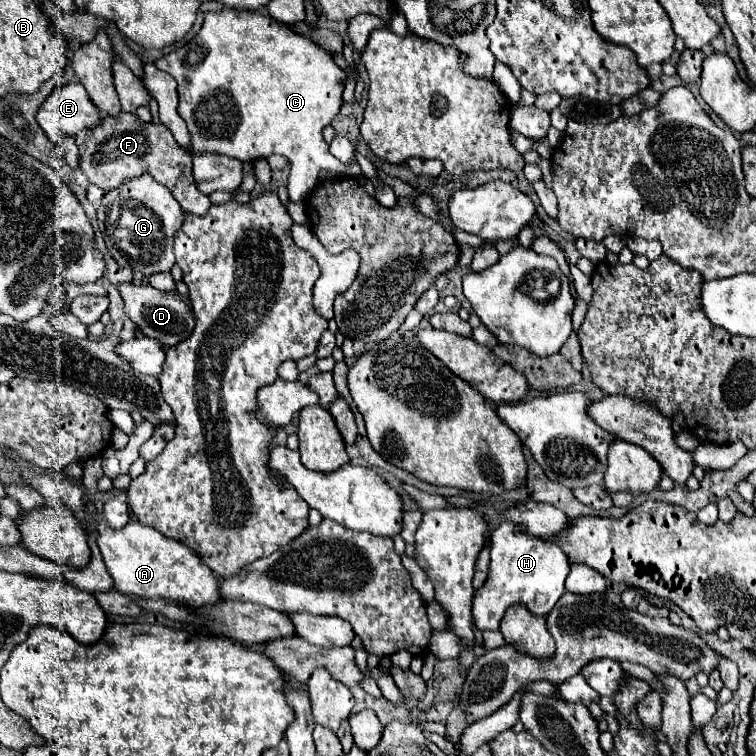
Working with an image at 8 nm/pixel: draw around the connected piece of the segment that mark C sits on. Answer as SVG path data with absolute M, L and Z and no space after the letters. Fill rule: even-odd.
M223 8L221 12L205 12L205 20L203 20L203 26L199 30L199 34L187 42L185 46L161 56L155 66L159 70L165 70L167 74L171 74L177 82L177 92L179 92L179 106L177 106L177 112L179 116L187 122L187 128L191 132L191 154L195 152L217 152L217 154L225 154L225 156L231 156L231 158L237 158L241 162L255 162L259 158L269 158L271 154L281 154L285 156L289 162L291 162L291 172L289 172L289 198L297 204L303 204L305 202L305 196L309 196L309 192L315 188L315 178L319 176L319 172L323 170L331 170L331 172L337 172L337 174L357 174L359 172L359 164L353 160L351 164L343 164L339 160L335 160L335 156L329 152L329 144L323 140L322 130L337 116L343 100L341 100L341 94L343 94L343 88L345 88L345 80L347 80L347 74L333 62L331 54L325 52L319 44L315 44L311 38L295 32L293 28L285 26L285 24L279 24L275 22L269 14L263 14L259 10L235 10L235 8Z

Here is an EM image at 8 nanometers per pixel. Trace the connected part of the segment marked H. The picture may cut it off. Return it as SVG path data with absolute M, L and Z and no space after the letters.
M503 520L491 534L491 566L487 582L475 592L473 620L479 630L499 630L505 610L519 602L533 614L545 616L565 592L565 578L569 574L569 558L555 542L529 534L523 526Z

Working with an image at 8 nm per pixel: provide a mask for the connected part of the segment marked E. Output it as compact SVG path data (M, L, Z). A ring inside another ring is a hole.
M71 82L55 88L37 114L39 126L53 142L59 140L57 130L61 134L75 136L81 130L97 126L99 120L101 112L89 100L89 94L81 82Z

